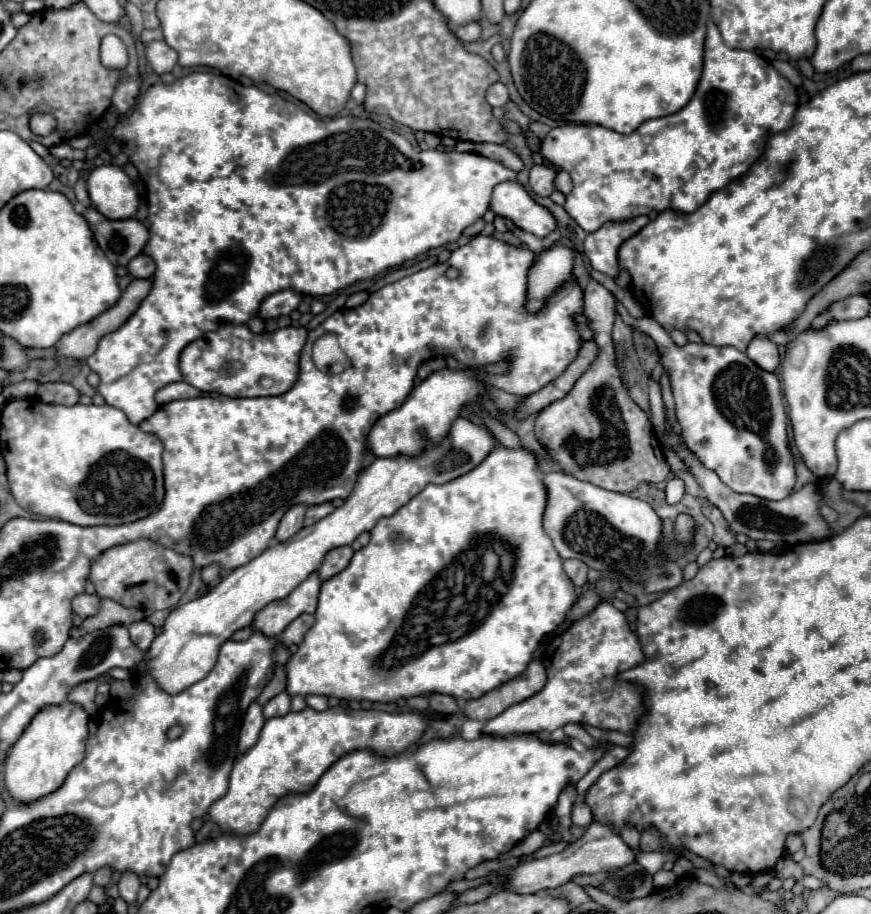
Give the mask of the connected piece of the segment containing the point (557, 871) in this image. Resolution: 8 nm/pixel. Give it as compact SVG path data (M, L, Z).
M592 822L586 828L586 834L580 840L572 842L564 852L548 856L548 858L522 862L510 874L508 890L516 890L518 894L534 894L534 892L542 892L542 890L550 890L560 884L566 884L578 874L602 874L608 870L624 868L626 864L632 864L634 860L636 860L636 852L620 838L620 834L616 834L608 824Z

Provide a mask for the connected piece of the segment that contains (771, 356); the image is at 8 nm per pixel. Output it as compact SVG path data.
M756 336L746 350L748 358L754 360L762 370L766 372L774 372L780 364L780 354L778 354L778 346L774 342L770 342L766 336Z

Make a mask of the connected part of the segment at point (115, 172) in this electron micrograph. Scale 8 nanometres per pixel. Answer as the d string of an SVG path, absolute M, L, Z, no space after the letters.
M94 168L86 180L86 188L94 208L98 208L98 212L102 212L106 218L134 218L138 210L138 192L134 188L134 182L126 176L122 168Z

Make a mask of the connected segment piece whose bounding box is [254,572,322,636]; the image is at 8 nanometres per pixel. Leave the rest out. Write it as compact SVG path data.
M312 572L298 588L294 588L286 598L270 602L254 616L254 626L266 636L280 636L284 628L296 620L300 614L314 614L320 592L318 572Z

